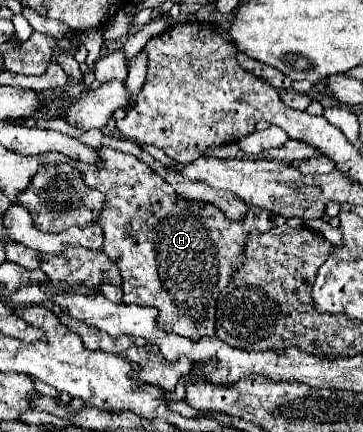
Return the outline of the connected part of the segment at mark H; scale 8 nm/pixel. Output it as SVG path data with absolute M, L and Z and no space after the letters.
M101 148L98 150L100 164L88 163L64 158L64 164L79 170L82 180L86 182L86 190L98 190L106 196L104 206L98 214L98 224L104 232L104 254L120 268L122 274L122 290L124 304L142 304L154 306L158 310L156 324L160 330L186 336L186 338L204 338L214 334L214 314L216 314L216 298L232 280L232 274L244 264L244 246L252 232L264 234L278 226L278 216L270 210L248 204L246 216L242 220L230 220L218 206L210 202L186 200L180 198L174 188L154 174L144 162L134 156L128 156L118 150Z

